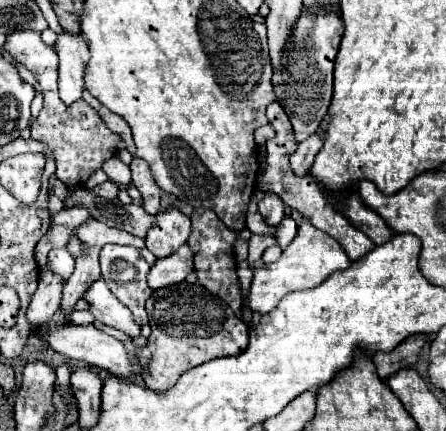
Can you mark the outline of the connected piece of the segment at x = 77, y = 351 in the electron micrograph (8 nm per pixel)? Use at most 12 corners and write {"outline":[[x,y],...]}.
{"outline":[[89,326],[45,332],[55,352],[133,378],[127,348]]}

